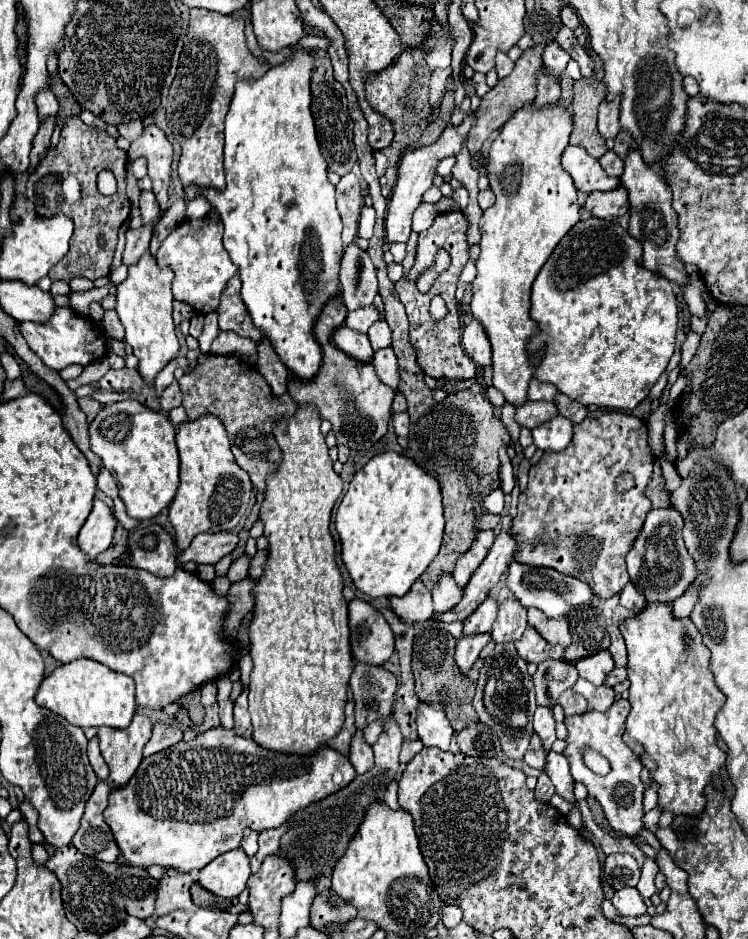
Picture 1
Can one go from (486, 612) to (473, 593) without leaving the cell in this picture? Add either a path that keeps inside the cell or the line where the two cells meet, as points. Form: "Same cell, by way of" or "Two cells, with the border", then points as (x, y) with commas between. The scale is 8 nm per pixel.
Two cells, with the border (463, 621), (467, 620), (468, 616), (471, 616), (472, 612), (476, 611), (481, 601), (484, 601), (489, 595)

